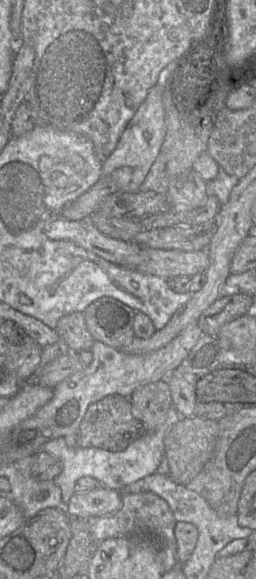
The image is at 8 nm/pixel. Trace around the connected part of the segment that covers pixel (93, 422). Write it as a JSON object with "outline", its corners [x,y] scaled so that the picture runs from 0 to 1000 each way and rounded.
{"outline":[[[422,682],[359,696],[297,746],[297,770],[316,774],[371,772],[434,781],[465,781],[566,750],[547,725],[516,715],[504,686]]]}

